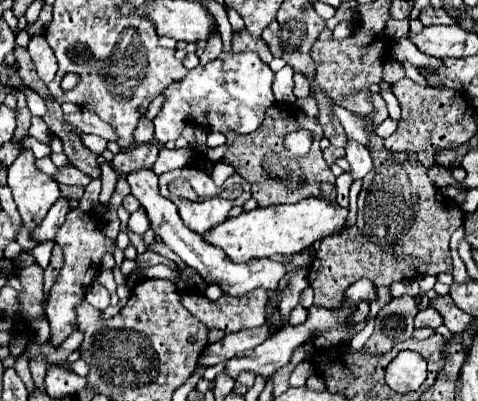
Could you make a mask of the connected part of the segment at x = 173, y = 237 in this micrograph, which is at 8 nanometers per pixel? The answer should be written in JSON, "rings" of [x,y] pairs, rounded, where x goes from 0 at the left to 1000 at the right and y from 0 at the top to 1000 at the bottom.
{"rings":[[[287,421],[287,426],[274,426],[266,436],[266,451],[274,461],[274,486],[282,486],[282,496],[299,511],[299,521],[308,526],[308,541],[316,546],[316,571],[324,576],[324,586],[333,586],[341,596],[341,606],[362,626],[370,631],[383,656],[391,656],[395,666],[412,671],[412,681],[433,701],[433,706],[450,706],[458,711],[471,731],[487,736],[487,741],[504,741],[508,731],[521,731],[525,721],[538,721],[538,716],[550,716],[550,721],[563,721],[563,726],[575,726],[584,716],[584,701],[596,691],[596,661],[584,656],[584,651],[571,651],[571,646],[525,646],[517,656],[487,656],[471,641],[467,621],[441,611],[441,606],[429,606],[421,586],[412,581],[400,581],[400,571],[391,571],[366,521],[366,506],[345,496],[337,481],[333,481],[333,466],[328,466],[328,436],[320,421]]]}

